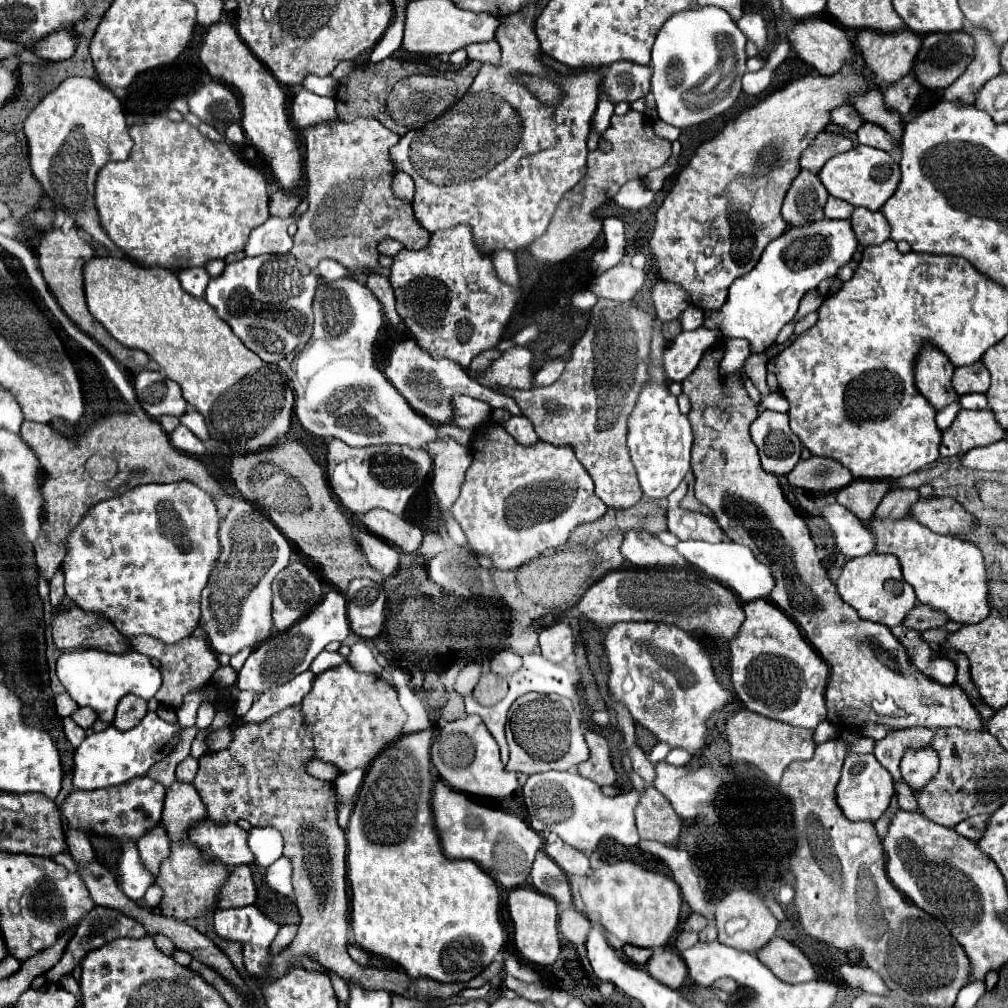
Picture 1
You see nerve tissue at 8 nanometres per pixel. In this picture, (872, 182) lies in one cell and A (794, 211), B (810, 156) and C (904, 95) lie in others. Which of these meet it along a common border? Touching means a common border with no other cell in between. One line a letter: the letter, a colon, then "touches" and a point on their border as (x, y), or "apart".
A: touches (823, 185)
B: touches (832, 157)
C: apart

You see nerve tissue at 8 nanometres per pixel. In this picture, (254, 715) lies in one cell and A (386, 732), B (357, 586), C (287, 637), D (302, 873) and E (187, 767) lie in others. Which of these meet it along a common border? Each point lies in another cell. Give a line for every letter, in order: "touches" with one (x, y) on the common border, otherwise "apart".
A: touches (308, 691)
B: apart
C: touches (284, 683)
D: touches (269, 718)
E: apart

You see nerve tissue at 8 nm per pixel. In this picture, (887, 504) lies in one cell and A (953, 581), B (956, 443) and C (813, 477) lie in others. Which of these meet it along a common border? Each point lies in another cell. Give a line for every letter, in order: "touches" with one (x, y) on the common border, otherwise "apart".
A: touches (890, 518)
B: apart
C: apart

